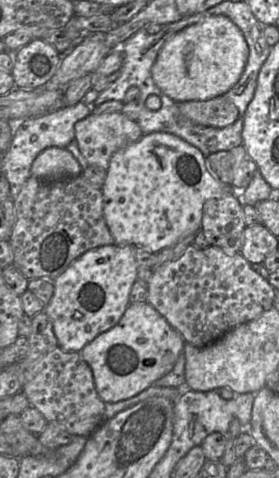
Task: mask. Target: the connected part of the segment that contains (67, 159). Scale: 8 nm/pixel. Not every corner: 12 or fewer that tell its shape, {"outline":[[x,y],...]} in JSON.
{"outline":[[48,147],[31,176],[46,180],[82,174],[66,148]]}

